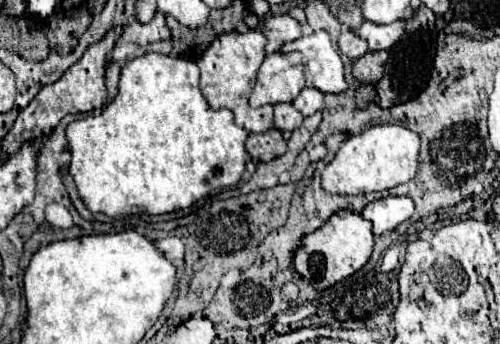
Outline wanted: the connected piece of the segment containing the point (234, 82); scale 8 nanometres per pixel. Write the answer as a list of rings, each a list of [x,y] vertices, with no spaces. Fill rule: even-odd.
[[[249,30],[245,34],[223,34],[219,38],[215,38],[215,42],[205,50],[205,54],[199,58],[199,68],[201,68],[201,92],[207,98],[209,106],[219,110],[219,108],[227,108],[235,114],[235,122],[237,126],[245,128],[247,132],[265,132],[273,126],[273,106],[261,106],[257,110],[253,110],[247,104],[249,94],[253,92],[255,86],[255,78],[261,66],[261,60],[265,58],[265,48],[267,38],[257,32],[257,30]]]

